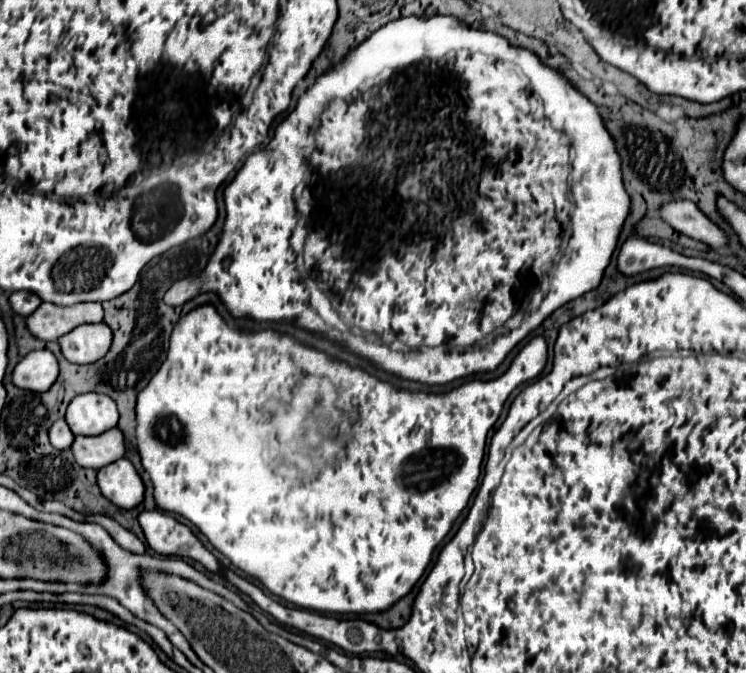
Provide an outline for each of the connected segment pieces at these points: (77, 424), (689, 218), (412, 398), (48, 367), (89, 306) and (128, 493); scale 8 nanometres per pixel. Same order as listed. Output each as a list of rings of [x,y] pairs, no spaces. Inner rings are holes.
[[[101,393],[77,395],[65,413],[65,421],[75,435],[101,435],[115,427],[119,419],[113,399]]]
[[[673,201],[667,203],[665,207],[661,207],[659,217],[663,221],[667,221],[673,229],[685,233],[687,237],[693,237],[697,241],[703,241],[707,245],[711,245],[713,249],[721,247],[727,243],[725,233],[715,227],[701,211],[695,203],[689,201]]]
[[[207,303],[207,305],[199,305],[193,311],[189,311],[187,315],[183,315],[181,323],[177,323],[177,327],[173,327],[173,335],[169,339],[169,355],[165,357],[165,363],[161,363],[159,371],[153,375],[149,385],[141,391],[141,395],[137,395],[137,427],[135,427],[137,451],[141,457],[143,469],[147,471],[147,475],[153,483],[153,497],[155,497],[157,507],[163,511],[169,511],[169,513],[177,513],[177,515],[185,517],[187,521],[191,521],[221,555],[225,555],[237,569],[245,571],[249,577],[261,581],[273,595],[277,595],[297,607],[313,609],[313,611],[321,611],[321,613],[337,613],[337,615],[383,613],[389,607],[393,607],[399,599],[409,595],[411,589],[415,587],[415,583],[425,573],[427,565],[431,563],[431,555],[433,555],[435,547],[451,531],[455,519],[461,515],[461,511],[469,503],[471,493],[475,491],[475,487],[479,483],[487,433],[497,423],[505,399],[511,395],[511,391],[515,387],[519,387],[521,383],[525,383],[529,379],[535,379],[543,371],[545,361],[547,361],[547,343],[543,337],[537,335],[527,341],[527,345],[511,361],[509,369],[497,379],[491,379],[491,381],[473,379],[473,381],[467,381],[447,393],[425,393],[425,391],[411,393],[409,389],[399,389],[393,383],[387,383],[387,381],[381,381],[381,379],[369,375],[361,367],[351,367],[347,363],[339,363],[339,361],[331,359],[327,353],[299,343],[293,335],[279,333],[273,329],[265,329],[265,331],[235,329],[229,323],[225,323],[225,319],[219,315],[215,305]],[[299,369],[305,373],[313,373],[313,375],[327,375],[339,389],[337,405],[345,407],[345,409],[354,409],[361,415],[359,425],[353,425],[353,427],[347,423],[341,425],[341,431],[345,431],[345,433],[353,431],[355,437],[341,453],[337,467],[321,469],[319,473],[309,475],[305,485],[297,485],[291,477],[281,475],[275,469],[271,469],[271,465],[267,465],[267,461],[263,459],[263,445],[265,445],[265,439],[267,439],[271,427],[259,425],[259,407],[269,397],[281,397],[281,399],[289,401],[289,391],[297,379]]]
[[[31,351],[13,369],[13,385],[29,391],[47,391],[59,375],[57,359],[51,351]]]
[[[41,303],[37,311],[25,317],[29,333],[41,341],[55,341],[83,323],[103,321],[101,303],[77,303],[73,307],[59,307],[53,303]]]
[[[117,459],[97,471],[97,485],[111,503],[131,509],[143,501],[143,481],[129,459]]]

